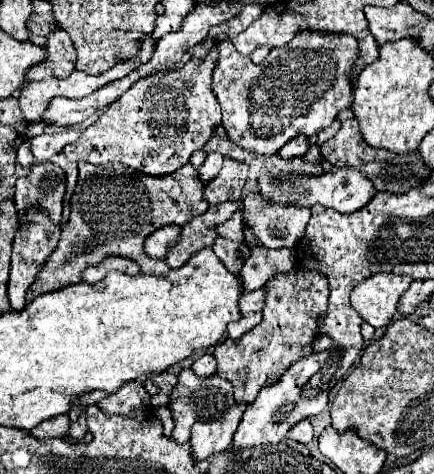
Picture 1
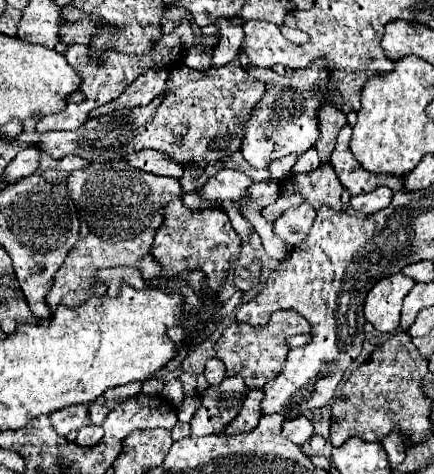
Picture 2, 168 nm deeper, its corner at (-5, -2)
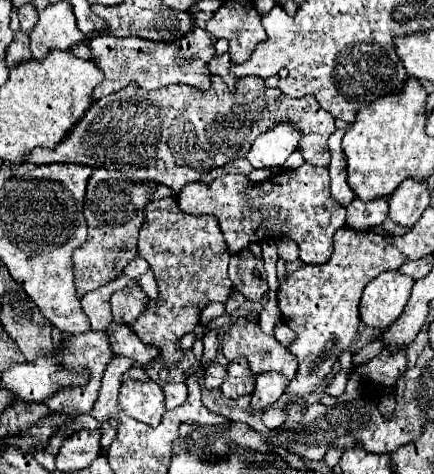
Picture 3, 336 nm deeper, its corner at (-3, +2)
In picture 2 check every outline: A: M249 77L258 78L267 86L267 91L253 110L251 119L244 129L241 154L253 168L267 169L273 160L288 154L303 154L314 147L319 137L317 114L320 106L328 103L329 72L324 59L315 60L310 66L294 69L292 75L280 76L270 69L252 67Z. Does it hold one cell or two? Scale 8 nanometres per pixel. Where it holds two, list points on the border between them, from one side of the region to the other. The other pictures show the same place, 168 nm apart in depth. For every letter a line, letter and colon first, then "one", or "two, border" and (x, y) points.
A: one

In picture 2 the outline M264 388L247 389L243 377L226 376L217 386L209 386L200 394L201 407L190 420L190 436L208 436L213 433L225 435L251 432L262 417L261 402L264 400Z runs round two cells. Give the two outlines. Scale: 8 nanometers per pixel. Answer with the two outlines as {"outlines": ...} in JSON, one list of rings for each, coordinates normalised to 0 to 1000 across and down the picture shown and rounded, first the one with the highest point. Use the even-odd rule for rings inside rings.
{"outlines":[[[[521,793],[500,814],[482,814],[461,831],[463,859],[438,886],[438,920],[512,914],[555,867],[569,831],[560,795]]],[[[608,819],[571,821],[555,867],[548,867],[548,876],[512,907],[512,914],[532,920],[585,907],[604,880],[601,848],[608,838]]]]}

